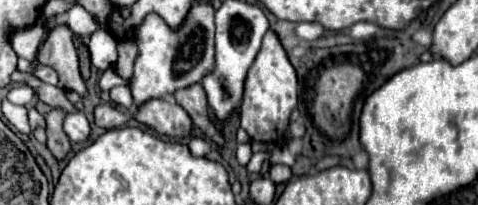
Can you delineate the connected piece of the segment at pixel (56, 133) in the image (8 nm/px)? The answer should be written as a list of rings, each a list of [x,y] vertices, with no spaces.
[[[53,109],[45,115],[47,147],[57,159],[63,159],[71,149],[71,141],[63,131],[63,119],[65,119],[65,113],[61,109]]]

